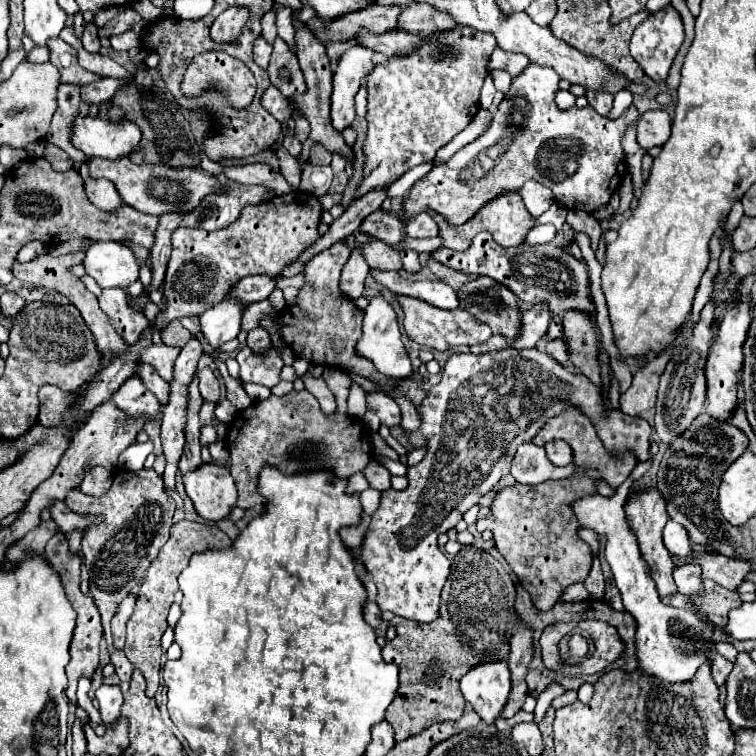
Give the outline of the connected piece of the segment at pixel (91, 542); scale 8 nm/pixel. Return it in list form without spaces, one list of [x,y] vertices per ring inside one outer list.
[[[117,468],[113,474],[113,484],[103,496],[87,496],[81,490],[71,490],[65,498],[65,504],[77,514],[103,516],[103,522],[89,526],[89,530],[83,532],[81,554],[89,570],[89,588],[93,600],[103,618],[111,662],[115,664],[115,672],[121,678],[121,682],[129,682],[133,674],[133,664],[125,658],[123,650],[113,650],[111,618],[119,602],[139,584],[143,572],[155,560],[159,548],[169,540],[175,502],[167,496],[163,488],[163,478],[153,468],[143,468],[139,472]]]

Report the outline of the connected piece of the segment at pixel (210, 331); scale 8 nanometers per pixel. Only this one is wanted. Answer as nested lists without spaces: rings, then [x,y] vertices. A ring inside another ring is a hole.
[[[223,300],[217,306],[201,314],[201,332],[205,340],[215,348],[237,338],[241,330],[241,312],[245,304],[239,300]]]

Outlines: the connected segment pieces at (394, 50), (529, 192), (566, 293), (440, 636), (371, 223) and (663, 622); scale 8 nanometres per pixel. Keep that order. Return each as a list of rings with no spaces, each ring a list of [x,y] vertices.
[[[361,30],[361,34],[357,34],[357,42],[385,56],[397,56],[397,54],[411,52],[423,40],[405,30],[387,30],[385,34],[365,34],[365,30]]]
[[[537,180],[525,182],[523,188],[519,190],[519,194],[525,200],[525,206],[533,218],[539,218],[555,202],[553,192],[547,186],[539,184]]]
[[[481,232],[473,238],[471,246],[463,252],[457,252],[451,248],[437,248],[429,256],[445,264],[447,268],[453,268],[463,274],[491,276],[493,280],[499,280],[513,294],[517,294],[519,300],[527,304],[547,300],[551,312],[561,312],[561,310],[571,310],[571,308],[595,312],[595,306],[591,304],[591,298],[587,292],[587,266],[577,262],[569,252],[565,252],[559,246],[519,244],[515,248],[501,248],[493,240],[491,234]]]
[[[463,546],[451,564],[451,574],[441,592],[441,600],[449,600],[447,618],[437,616],[429,624],[409,622],[401,616],[391,620],[391,624],[397,628],[397,638],[385,644],[383,658],[389,658],[399,666],[399,688],[387,708],[387,722],[391,722],[395,728],[397,742],[419,734],[433,722],[461,718],[465,706],[465,698],[459,690],[461,676],[475,664],[499,660],[505,658],[505,654],[509,654],[513,690],[503,716],[511,718],[521,710],[527,698],[525,676],[529,674],[529,664],[533,658],[533,632],[529,626],[525,626],[525,622],[515,626],[517,614],[513,610],[513,596],[515,590],[511,576],[495,556],[475,546]]]
[[[377,210],[377,212],[369,214],[363,220],[361,230],[369,236],[375,236],[375,238],[387,242],[389,246],[397,246],[399,242],[405,240],[403,218],[399,214],[387,212],[387,210]]]
[[[653,458],[638,463],[629,478],[623,482],[623,486],[615,490],[613,496],[591,494],[585,498],[577,498],[577,502],[573,502],[573,514],[577,516],[577,520],[583,528],[595,530],[599,536],[605,538],[605,558],[613,570],[615,584],[623,598],[623,606],[637,620],[635,642],[637,642],[639,668],[643,668],[645,672],[649,672],[665,682],[687,682],[693,678],[695,670],[711,656],[713,630],[709,624],[701,622],[691,612],[673,608],[673,606],[667,606],[661,602],[659,592],[653,582],[653,576],[649,574],[649,566],[641,558],[637,538],[629,530],[629,520],[625,518],[625,508],[623,508],[633,481],[638,480],[651,468],[651,460]]]

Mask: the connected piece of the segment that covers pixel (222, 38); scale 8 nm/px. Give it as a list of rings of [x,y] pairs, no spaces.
[[[231,6],[223,14],[217,16],[217,20],[211,26],[211,36],[215,42],[233,42],[243,34],[245,24],[249,22],[251,10],[245,6]]]

